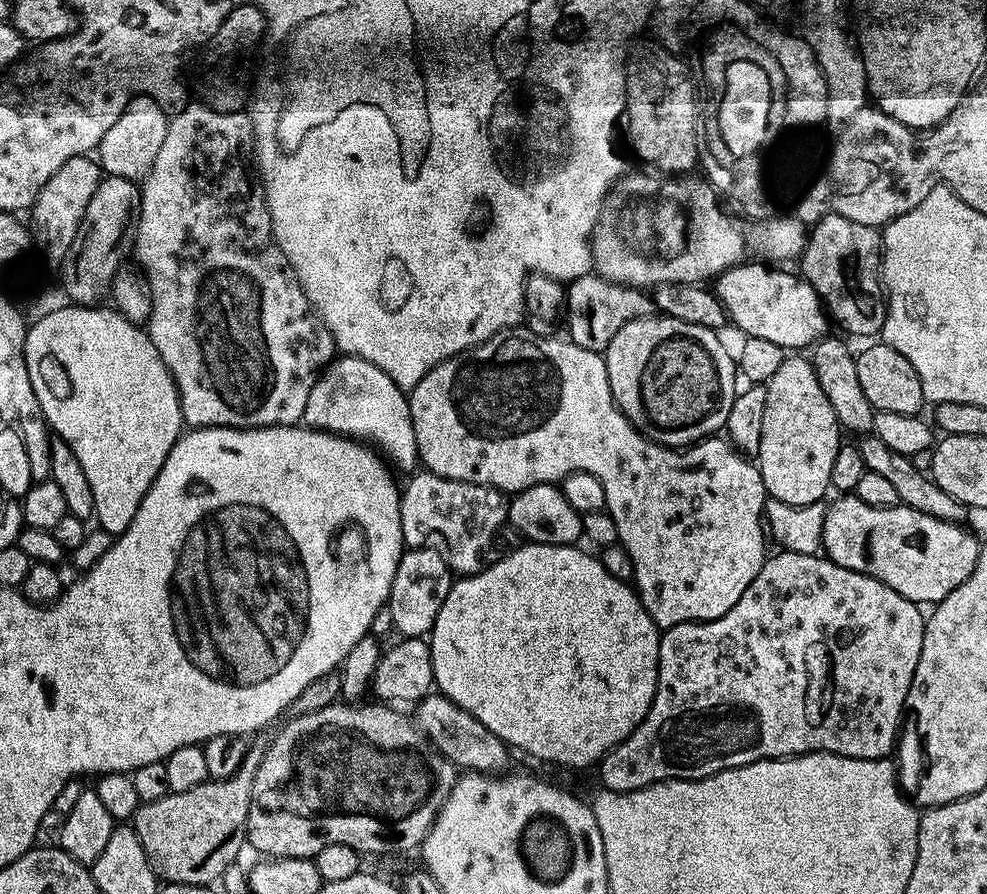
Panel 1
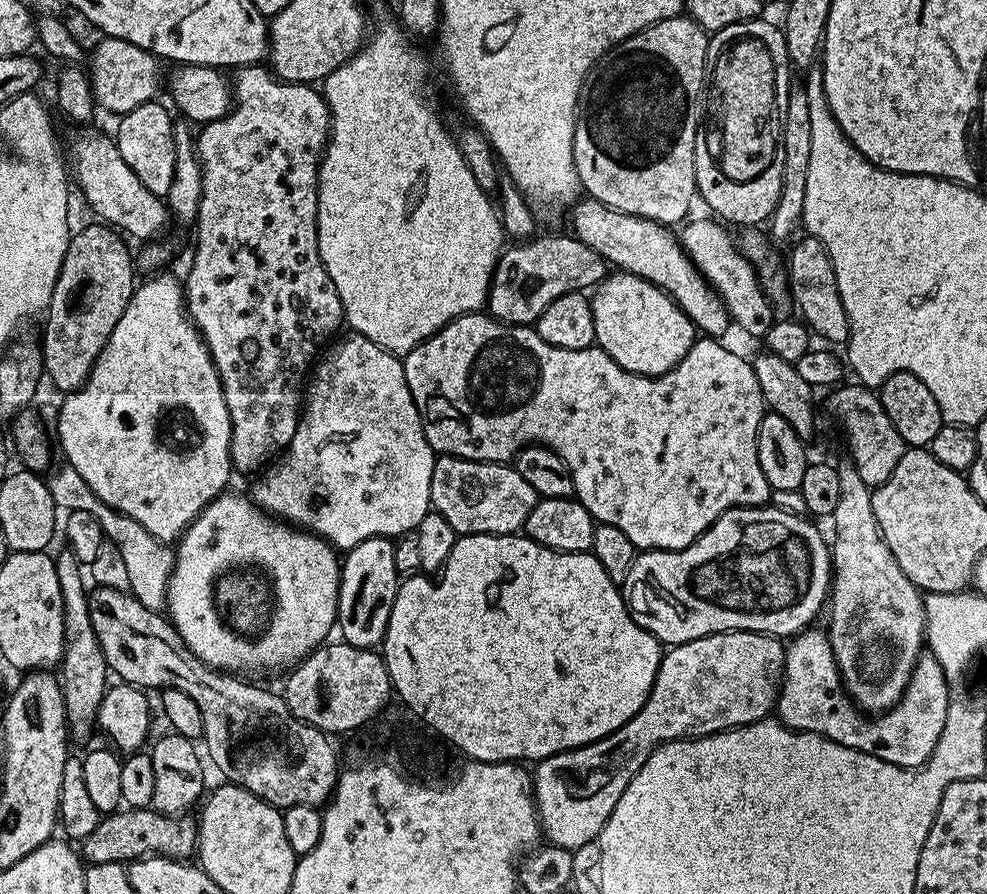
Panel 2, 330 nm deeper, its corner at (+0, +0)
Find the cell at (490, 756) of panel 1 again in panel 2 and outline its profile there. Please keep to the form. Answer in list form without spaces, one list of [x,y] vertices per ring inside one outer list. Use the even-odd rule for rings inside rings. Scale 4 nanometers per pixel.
[[[712,632],[709,636],[669,647],[661,655],[654,686],[642,710],[638,710],[630,722],[606,738],[595,740],[581,748],[571,748],[568,752],[560,752],[535,765],[536,815],[540,817],[543,835],[559,848],[577,850],[576,848],[586,847],[591,840],[593,843],[599,837],[610,814],[614,814],[614,806],[618,806],[618,798],[622,798],[622,790],[630,786],[634,774],[642,770],[658,746],[669,744],[671,740],[713,736],[714,733],[726,732],[729,728],[741,728],[769,719],[780,698],[785,651],[785,641],[766,632]]]

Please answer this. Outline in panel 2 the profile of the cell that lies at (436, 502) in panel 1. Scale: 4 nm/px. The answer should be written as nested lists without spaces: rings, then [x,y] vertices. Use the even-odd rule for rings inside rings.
[[[437,455],[434,462],[434,474],[430,478],[431,507],[460,536],[510,536],[519,533],[524,527],[526,518],[538,499],[534,486],[518,474],[515,467],[508,464],[485,464],[482,460],[464,460],[460,456]]]

